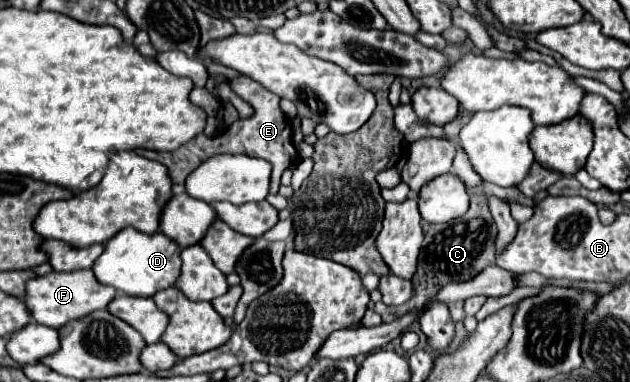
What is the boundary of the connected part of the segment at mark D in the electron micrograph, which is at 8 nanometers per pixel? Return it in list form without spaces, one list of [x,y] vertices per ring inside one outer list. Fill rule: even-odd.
[[[126,227],[106,243],[104,253],[96,259],[92,271],[100,283],[110,285],[120,293],[132,297],[154,297],[156,291],[168,289],[176,283],[180,277],[180,265],[180,247],[164,233],[158,231],[154,235],[144,235],[134,227]]]

